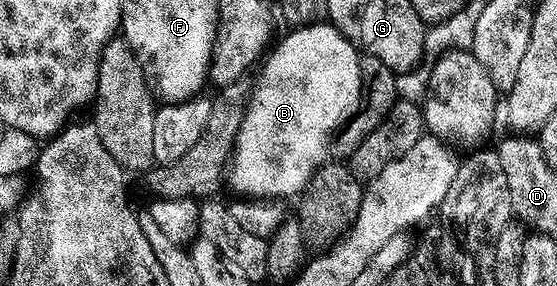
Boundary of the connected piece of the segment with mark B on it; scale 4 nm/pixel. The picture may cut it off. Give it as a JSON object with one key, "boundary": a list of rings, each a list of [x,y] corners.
{"boundary":[[[320,23],[290,30],[291,34],[266,54],[255,90],[242,110],[233,152],[229,157],[229,179],[237,194],[247,199],[288,199],[302,194],[316,169],[329,157],[331,134],[345,114],[354,109],[361,95],[360,50],[334,25]]]}

